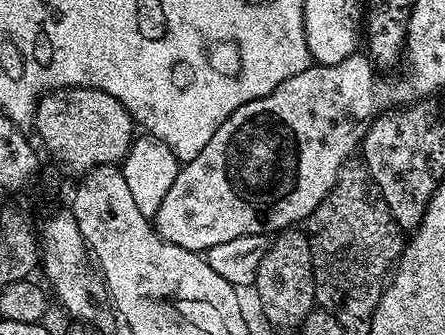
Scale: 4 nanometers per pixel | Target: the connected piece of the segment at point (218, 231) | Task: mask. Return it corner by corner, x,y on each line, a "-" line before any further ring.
357,53
346,57
346,61
338,61
338,65
326,65
325,63
313,65
302,69
302,73
294,73
278,85
268,94
268,99
260,99
260,103
252,103
252,107
244,107
244,111
235,111
222,123
224,131
216,135
216,139
210,139
206,149
194,157
194,161
181,166
178,177
174,177
174,185
170,185
170,193
158,205
154,216
154,226
163,239
169,239
174,245
182,245
182,249
190,249
197,253
207,253
214,249
214,245
222,245
226,241
234,241
234,237
246,237
247,235
271,236
273,233
287,231
303,224
318,209
318,205
330,193
330,189
336,184
338,173
357,154
358,148
363,144
366,133
370,129
373,119
378,114
376,108
376,94
380,87
376,84
376,71
373,60
367,54

